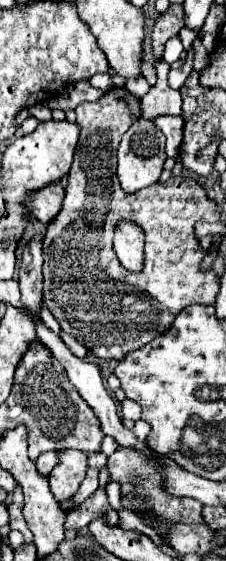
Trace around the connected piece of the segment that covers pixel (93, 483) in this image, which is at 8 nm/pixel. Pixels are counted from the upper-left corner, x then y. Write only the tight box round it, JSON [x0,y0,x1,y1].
[72,468,98,506]

